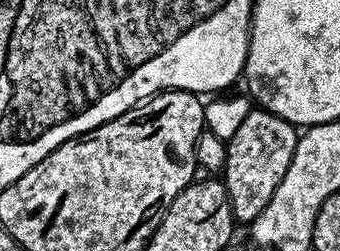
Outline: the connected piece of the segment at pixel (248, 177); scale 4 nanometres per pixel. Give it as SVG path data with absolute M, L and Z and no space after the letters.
M254 107L236 133L225 142L224 180L235 222L252 222L264 207L268 207L268 199L272 199L276 187L280 187L280 179L284 179L284 171L288 171L288 163L292 163L299 136L299 130L289 121L280 119L267 109Z

